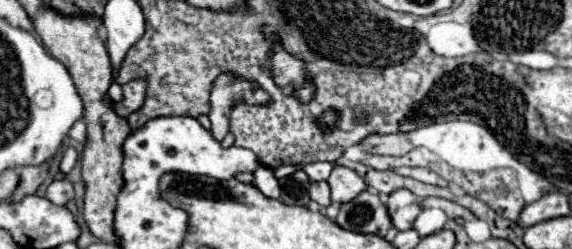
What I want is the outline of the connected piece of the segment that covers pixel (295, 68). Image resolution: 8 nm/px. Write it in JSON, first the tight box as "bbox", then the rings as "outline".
{"bbox":[270,43,314,103],"outline":[[[280,43],[274,45],[274,55],[270,57],[270,61],[276,85],[284,93],[296,95],[302,103],[308,103],[312,99],[314,85],[308,77],[308,71],[304,69],[304,63],[294,59],[290,53],[286,53]]]}

